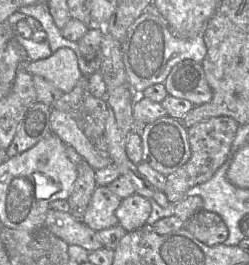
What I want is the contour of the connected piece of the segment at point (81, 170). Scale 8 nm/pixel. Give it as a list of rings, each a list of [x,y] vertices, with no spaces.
[[[66,145],[66,153],[77,169],[77,179],[67,199],[70,206],[69,213],[76,219],[82,220],[97,187],[96,171],[72,146]]]

